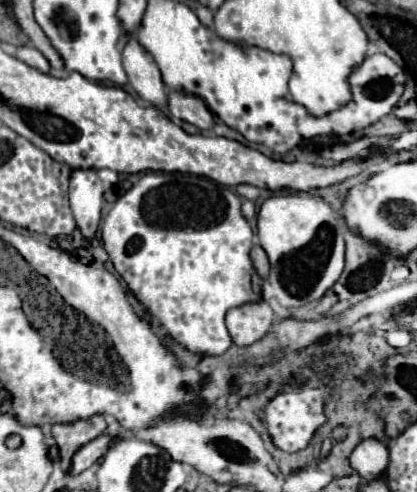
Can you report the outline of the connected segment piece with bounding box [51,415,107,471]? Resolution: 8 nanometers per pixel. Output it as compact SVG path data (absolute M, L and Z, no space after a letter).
M93 415L91 419L79 419L73 423L57 423L53 425L53 437L61 451L61 465L67 471L73 453L85 443L93 441L107 429L107 421L103 415Z

